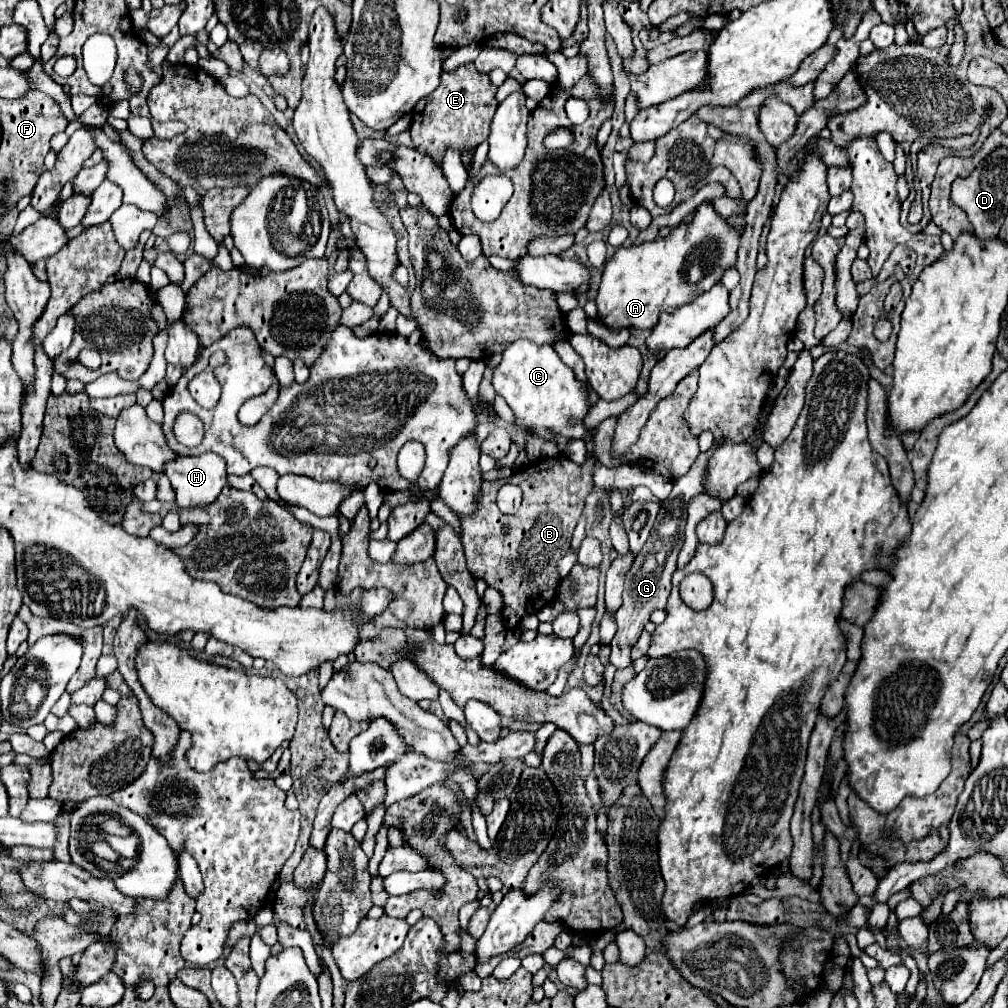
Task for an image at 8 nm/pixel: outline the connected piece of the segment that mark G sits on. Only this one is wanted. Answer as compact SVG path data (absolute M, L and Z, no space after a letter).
M715 443L707 453L701 453L697 457L697 461L691 465L691 469L683 477L673 481L673 491L661 503L655 527L651 529L649 539L645 541L643 549L639 551L637 561L633 563L633 569L629 569L629 573L625 577L623 605L615 613L617 633L615 633L613 641L611 641L611 655L609 655L609 661L611 661L611 665L615 669L625 669L625 667L631 665L631 647L637 643L645 623L649 621L649 617L651 617L651 613L655 609L663 609L665 607L665 601L667 601L667 597L671 593L671 575L677 569L677 555L679 555L681 545L683 545L683 531L685 531L685 521L687 521L687 505L689 505L691 497L703 493L701 485L703 485L703 475L705 475L705 459L717 447L719 445Z

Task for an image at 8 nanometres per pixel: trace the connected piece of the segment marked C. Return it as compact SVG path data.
M529 339L513 341L505 351L501 363L493 371L491 385L515 413L517 427L535 433L543 439L583 439L587 445L587 459L595 457L593 441L583 425L589 411L587 385L577 381L573 369L569 369L555 353L551 345L535 345Z

